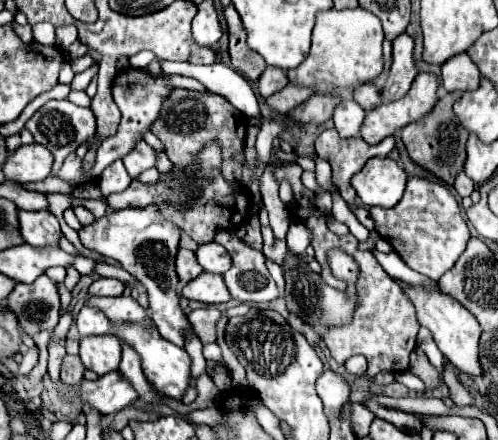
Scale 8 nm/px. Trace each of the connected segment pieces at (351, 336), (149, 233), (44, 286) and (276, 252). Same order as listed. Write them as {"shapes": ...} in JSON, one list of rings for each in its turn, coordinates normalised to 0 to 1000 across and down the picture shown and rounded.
{"shapes":[[[[592,470],[592,493],[600,502],[608,502],[608,511],[620,520],[624,530],[624,561],[633,566],[633,589],[645,602],[645,634],[681,657],[693,661],[693,643],[685,643],[681,634],[673,634],[669,625],[661,625],[661,607],[657,607],[657,570],[665,561],[681,561],[689,570],[697,570],[725,607],[725,625],[717,639],[717,689],[713,689],[713,707],[709,720],[697,739],[665,739],[657,743],[657,752],[649,757],[649,775],[665,802],[665,811],[677,825],[693,825],[701,811],[709,807],[733,807],[737,825],[741,825],[741,852],[757,852],[765,843],[817,843],[821,839],[821,802],[833,793],[833,770],[837,770],[837,752],[841,752],[841,734],[833,725],[833,702],[829,689],[821,684],[821,675],[805,661],[805,652],[769,616],[769,607],[757,598],[753,580],[745,570],[725,570],[721,566],[721,548],[717,539],[709,539],[705,530],[681,539],[673,530],[661,525],[657,516],[657,493],[653,484],[645,484],[633,470]]],[[[303,466],[295,475],[247,475],[215,484],[211,493],[163,516],[159,525],[159,543],[175,566],[239,593],[251,616],[259,616],[279,643],[287,643],[299,666],[303,725],[311,730],[319,757],[355,789],[371,789],[371,761],[376,752],[388,752],[388,739],[359,698],[359,630],[351,616],[359,534],[359,520],[335,507]]],[[[74,630],[62,648],[34,643],[14,675],[14,698],[34,716],[38,748],[66,766],[78,752],[106,752],[118,730],[118,661],[94,630]]],[[[524,516],[524,525],[528,525],[528,575],[532,575],[532,584],[556,602],[568,602],[568,593],[576,584],[576,557],[552,543],[544,516]]]]}

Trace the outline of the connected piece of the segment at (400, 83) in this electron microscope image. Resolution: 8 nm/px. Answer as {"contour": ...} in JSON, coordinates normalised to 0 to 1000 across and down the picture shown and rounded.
{"contour":[[[805,75],[801,84],[789,89],[789,148],[781,157],[781,180],[769,198],[769,220],[777,230],[797,230],[813,220],[817,207],[825,202],[825,189],[841,166],[829,134],[829,116],[833,93],[825,80]]]}

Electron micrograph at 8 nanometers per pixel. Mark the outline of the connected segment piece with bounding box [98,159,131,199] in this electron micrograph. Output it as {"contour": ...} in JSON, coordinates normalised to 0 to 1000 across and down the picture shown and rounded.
{"contour":[[[235,361],[231,370],[223,370],[197,407],[203,439],[211,452],[217,443],[223,443],[223,439],[247,434],[259,416],[263,416],[263,402],[259,402],[259,393],[247,384],[243,361]]]}

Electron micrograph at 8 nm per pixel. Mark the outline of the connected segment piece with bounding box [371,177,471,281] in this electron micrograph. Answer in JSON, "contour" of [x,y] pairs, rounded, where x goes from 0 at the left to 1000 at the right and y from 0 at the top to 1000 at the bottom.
{"contour":[[[825,402],[809,457],[793,475],[745,475],[757,530],[785,552],[801,584],[833,616],[857,625],[869,639],[882,639],[898,620],[942,548],[942,516],[926,493],[918,452],[898,434],[890,416],[865,416],[857,407]]]}

